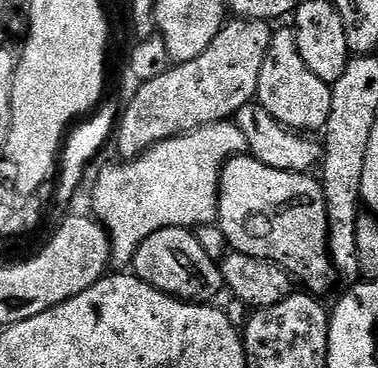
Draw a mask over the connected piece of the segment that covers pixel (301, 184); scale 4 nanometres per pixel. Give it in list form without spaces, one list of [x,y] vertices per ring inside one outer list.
[[[241,154],[233,156],[232,159],[224,163],[224,167],[220,169],[220,215],[218,223],[222,234],[226,234],[228,239],[228,247],[231,251],[241,252],[247,256],[253,256],[259,260],[268,260],[271,264],[278,265],[279,268],[285,268],[288,275],[300,280],[305,284],[307,291],[317,298],[324,298],[324,295],[331,290],[335,284],[338,284],[336,268],[332,265],[332,256],[328,252],[328,207],[324,201],[323,187],[315,175],[305,174],[302,172],[287,172],[286,170],[274,170],[274,166],[266,166],[262,162],[258,162],[251,154]]]

